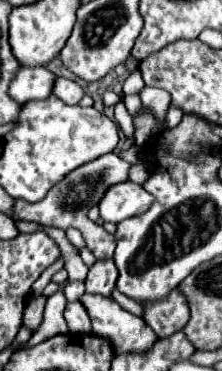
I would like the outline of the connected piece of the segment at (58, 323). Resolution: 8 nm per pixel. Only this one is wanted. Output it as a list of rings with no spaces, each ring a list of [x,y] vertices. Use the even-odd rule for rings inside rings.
[[[62,290],[54,292],[48,300],[46,300],[46,310],[44,310],[44,322],[42,326],[32,334],[30,342],[22,348],[30,348],[30,346],[36,346],[52,336],[58,336],[58,334],[68,334],[68,326],[66,326],[66,320],[64,320],[64,306],[66,306],[66,296]]]

